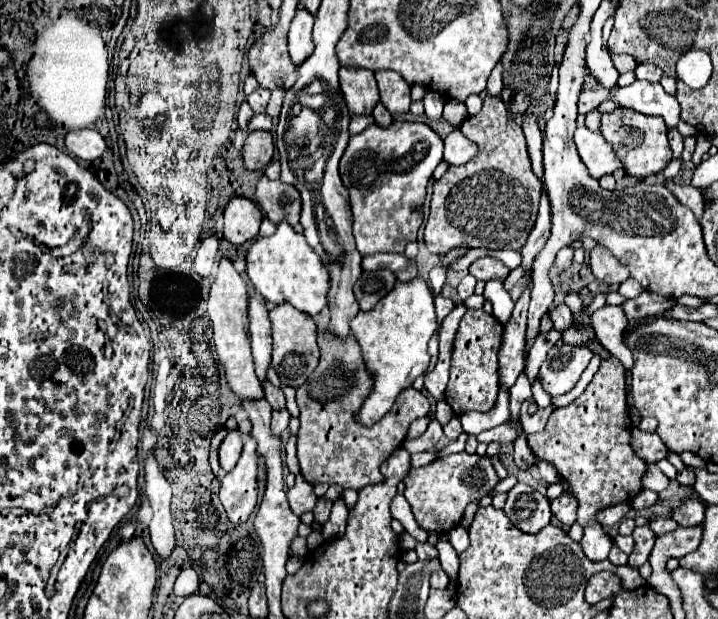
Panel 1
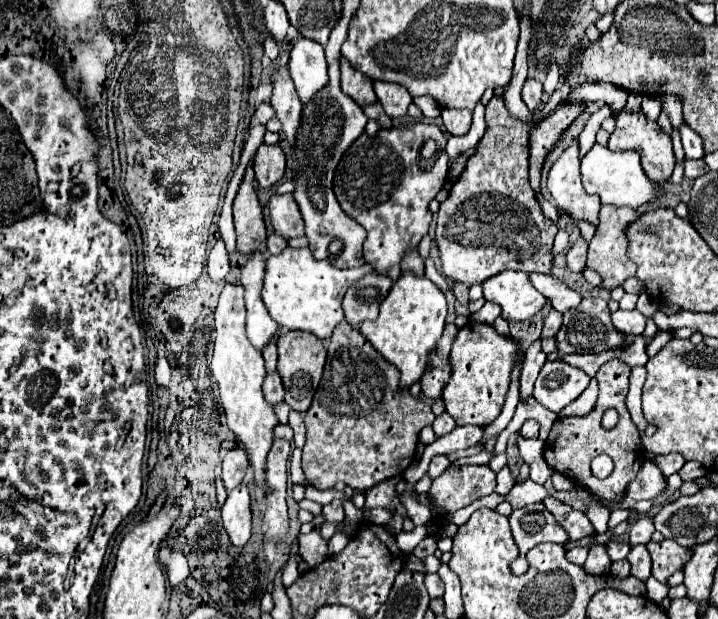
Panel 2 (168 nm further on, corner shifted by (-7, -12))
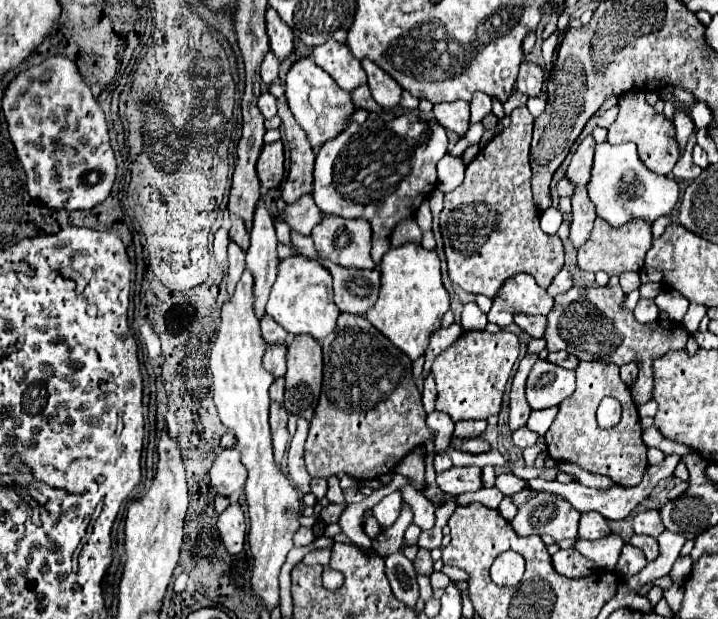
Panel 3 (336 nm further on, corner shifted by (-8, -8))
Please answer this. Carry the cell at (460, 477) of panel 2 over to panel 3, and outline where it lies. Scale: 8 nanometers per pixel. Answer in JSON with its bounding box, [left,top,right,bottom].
[437,466,481,494]

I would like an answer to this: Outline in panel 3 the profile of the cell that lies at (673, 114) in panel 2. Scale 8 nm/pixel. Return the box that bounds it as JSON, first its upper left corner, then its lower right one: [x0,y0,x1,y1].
[673,112,693,152]

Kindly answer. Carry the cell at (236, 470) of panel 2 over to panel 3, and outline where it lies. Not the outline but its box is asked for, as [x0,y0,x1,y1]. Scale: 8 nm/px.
[211,448,247,496]

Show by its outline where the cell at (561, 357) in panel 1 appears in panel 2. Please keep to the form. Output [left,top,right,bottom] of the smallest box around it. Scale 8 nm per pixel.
[534,358,590,412]

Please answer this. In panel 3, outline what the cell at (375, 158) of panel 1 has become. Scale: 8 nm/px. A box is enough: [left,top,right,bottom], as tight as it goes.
[313,112,447,264]

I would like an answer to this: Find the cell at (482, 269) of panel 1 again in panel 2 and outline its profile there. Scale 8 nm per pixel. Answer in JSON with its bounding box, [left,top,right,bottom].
[482,272,546,320]

